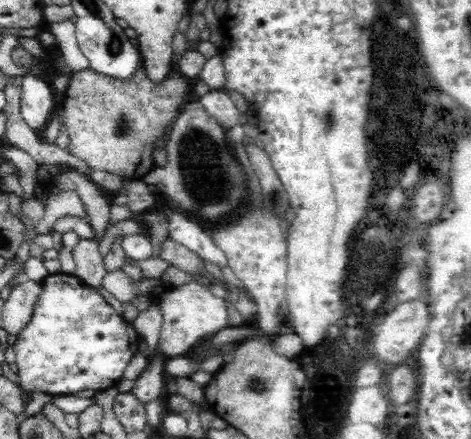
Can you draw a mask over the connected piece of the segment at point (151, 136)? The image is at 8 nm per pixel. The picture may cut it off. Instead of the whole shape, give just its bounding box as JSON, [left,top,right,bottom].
[62,63,190,181]

